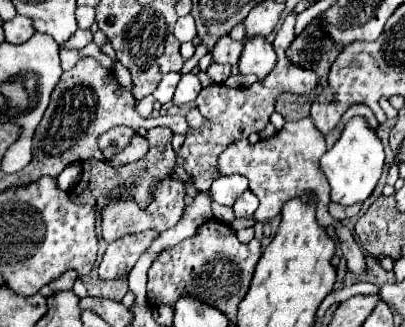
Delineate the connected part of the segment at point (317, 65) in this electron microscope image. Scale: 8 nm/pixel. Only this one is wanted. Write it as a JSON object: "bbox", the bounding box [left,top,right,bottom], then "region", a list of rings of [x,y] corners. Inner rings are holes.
{"bbox":[286,16,344,84],"region":[[[318,16],[298,34],[292,44],[288,46],[286,54],[294,64],[300,64],[302,68],[312,68],[318,76],[320,82],[326,84],[328,72],[336,56],[344,50],[342,44],[334,44],[326,30],[320,26]]]}

